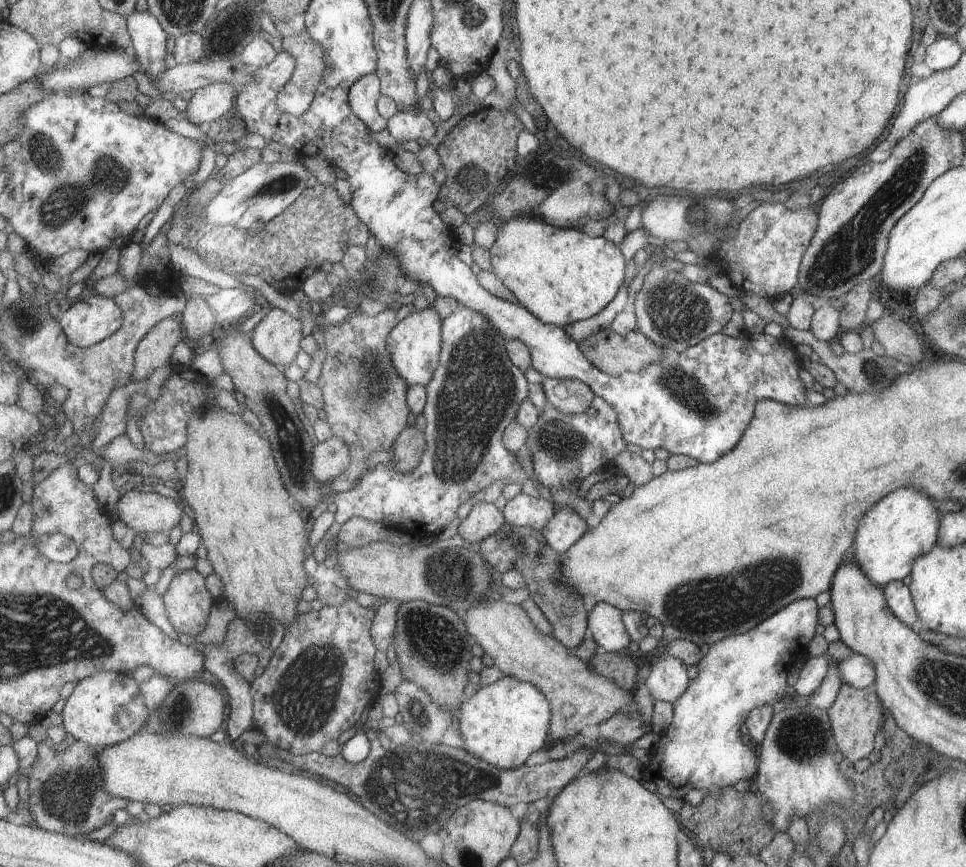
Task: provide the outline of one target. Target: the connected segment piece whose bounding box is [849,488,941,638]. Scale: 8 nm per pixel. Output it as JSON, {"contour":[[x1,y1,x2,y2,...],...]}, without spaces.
{"contour":[[899,488,889,492,889,496,883,496,877,500,877,504,869,506,863,516,857,520,857,528,853,532,853,552,851,552,851,564,857,566,857,570,881,592,885,594,885,604,889,604,889,612,893,616,909,626,909,630,917,632,921,638,923,634,929,634,927,626,919,622,911,594,907,586,901,584,901,578,909,576,909,570,913,568,913,558,927,552,933,542,935,534,939,532,939,512,929,500,929,496,913,490,913,488]]}

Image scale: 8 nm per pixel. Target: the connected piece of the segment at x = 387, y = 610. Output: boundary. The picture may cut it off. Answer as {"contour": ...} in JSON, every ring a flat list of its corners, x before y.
{"contour":[[381,600,377,602,377,620,373,624,373,640,377,642,377,648,387,652,387,648,395,640,397,632,397,610,403,602,401,600]]}

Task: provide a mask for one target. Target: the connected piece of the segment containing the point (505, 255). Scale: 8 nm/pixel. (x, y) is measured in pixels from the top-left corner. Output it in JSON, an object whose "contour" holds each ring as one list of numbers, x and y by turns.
{"contour":[[531,218,511,220,503,228,499,226,499,230,499,238,491,248,493,272,517,296,519,304,545,324,567,330,575,322,597,316,617,298,617,292,625,282,625,256,619,244,613,244,605,238,591,238,579,230,551,222,537,222]]}

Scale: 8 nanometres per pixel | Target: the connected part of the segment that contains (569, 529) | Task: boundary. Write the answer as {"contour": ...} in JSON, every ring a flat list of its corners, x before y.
{"contour":[[561,506,553,520,547,524,547,528,543,530,543,536,547,540,547,544,551,546,551,550,561,556,565,554,569,548,573,548,575,542,579,542,579,538,587,532,587,520,583,520,579,514,575,514,569,506]]}

